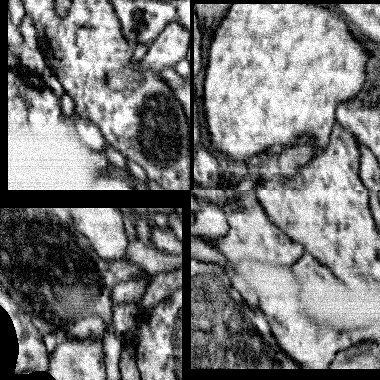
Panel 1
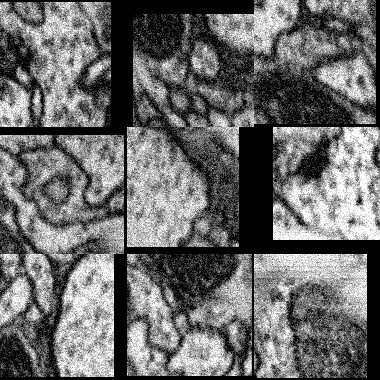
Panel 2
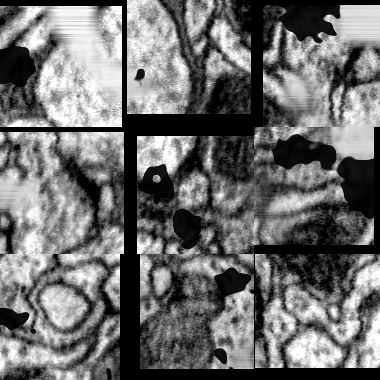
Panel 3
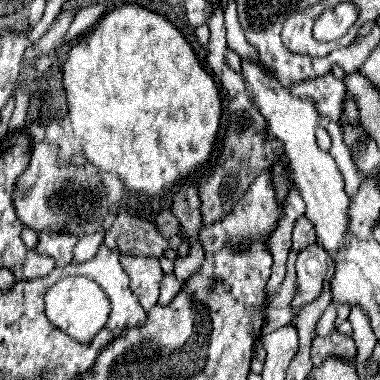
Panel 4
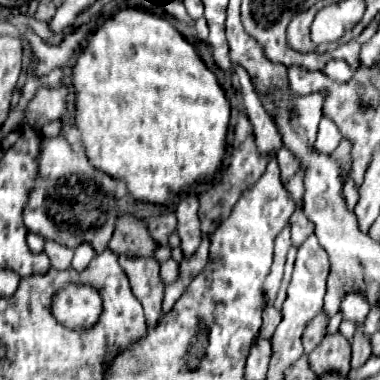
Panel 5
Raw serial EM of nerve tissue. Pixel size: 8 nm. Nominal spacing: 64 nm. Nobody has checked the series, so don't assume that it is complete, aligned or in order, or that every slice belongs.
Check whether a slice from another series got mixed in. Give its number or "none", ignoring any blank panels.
none

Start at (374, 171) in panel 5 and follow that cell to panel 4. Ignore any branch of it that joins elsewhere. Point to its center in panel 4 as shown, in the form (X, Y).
(367, 206)

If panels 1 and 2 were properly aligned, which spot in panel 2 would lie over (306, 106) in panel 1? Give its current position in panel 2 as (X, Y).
(161, 223)

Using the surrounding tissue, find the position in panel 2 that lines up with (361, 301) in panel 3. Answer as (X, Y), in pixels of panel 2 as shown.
(145, 309)

